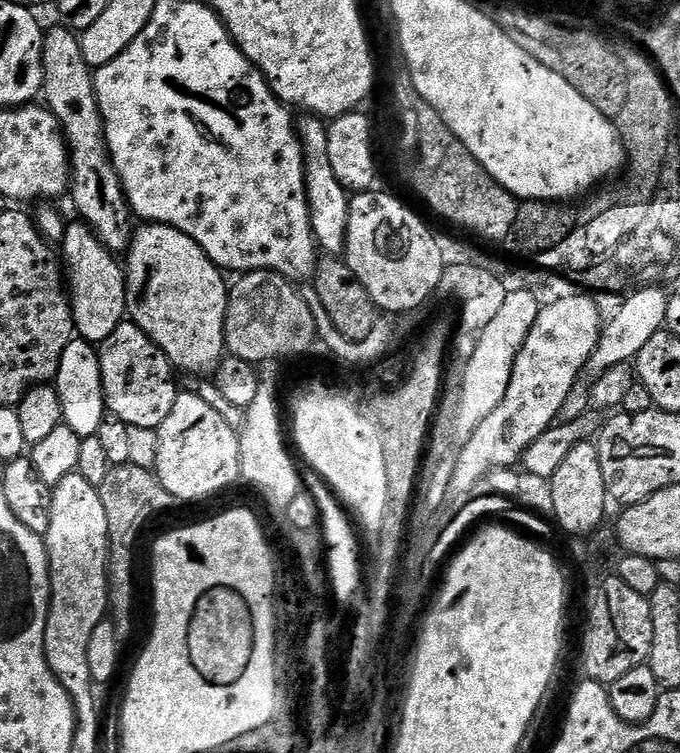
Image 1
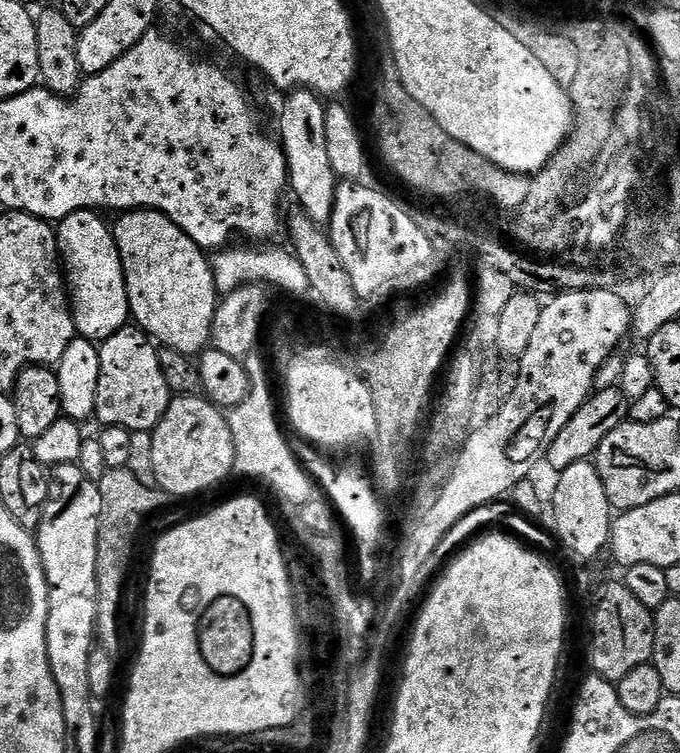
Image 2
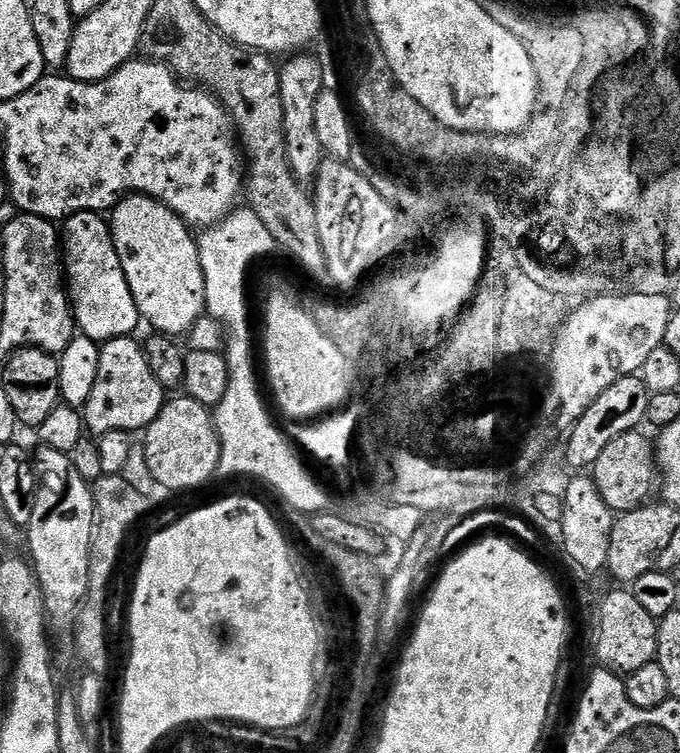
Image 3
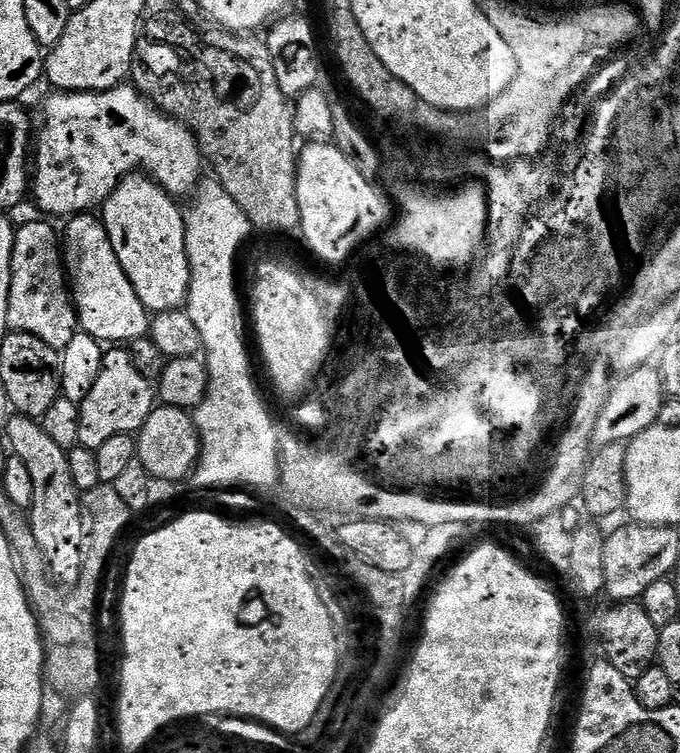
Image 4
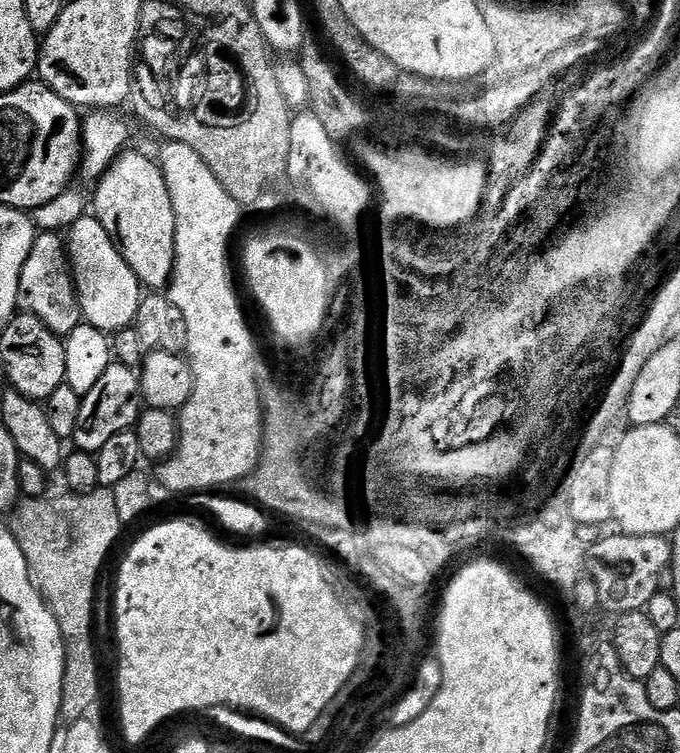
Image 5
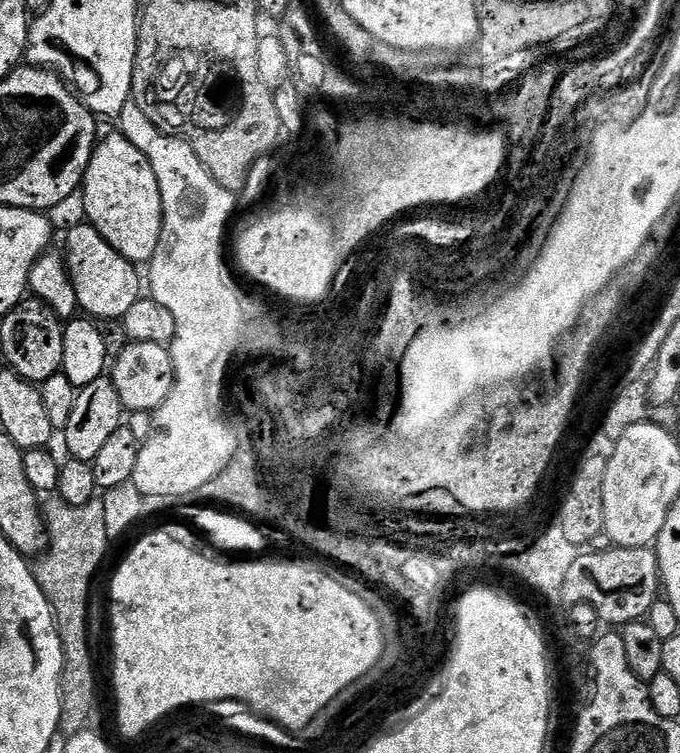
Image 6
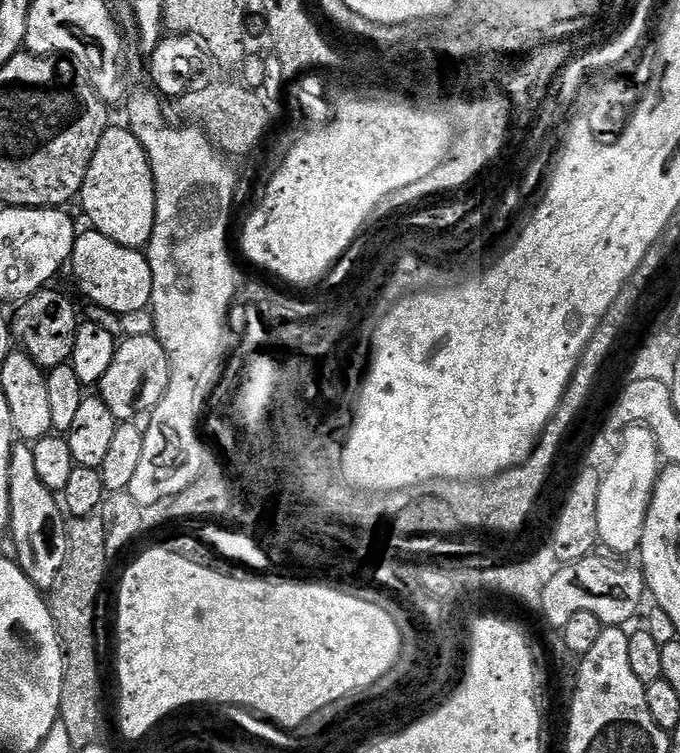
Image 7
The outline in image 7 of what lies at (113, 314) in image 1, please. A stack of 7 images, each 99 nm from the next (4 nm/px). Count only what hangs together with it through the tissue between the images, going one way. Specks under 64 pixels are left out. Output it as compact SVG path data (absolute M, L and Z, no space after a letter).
M95 230L81 231L74 242L70 272L88 304L97 304L111 312L130 314L130 310L148 308L152 302L154 278L147 255L139 248L118 246L106 234Z

